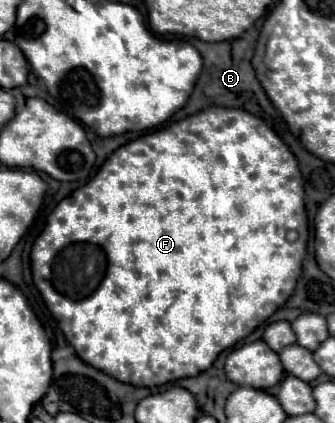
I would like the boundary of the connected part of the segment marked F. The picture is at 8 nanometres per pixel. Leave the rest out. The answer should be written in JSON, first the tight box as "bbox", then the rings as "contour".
{"bbox":[31,106,307,386],"contour":[[[209,106],[199,114],[149,132],[115,150],[99,168],[95,178],[61,200],[49,214],[43,234],[33,244],[31,266],[35,286],[39,288],[49,312],[55,316],[65,338],[83,362],[133,386],[161,386],[187,376],[197,376],[211,368],[223,350],[249,336],[261,322],[265,322],[279,306],[289,300],[302,273],[307,236],[303,178],[297,158],[287,148],[287,144],[261,118],[245,110]]]}

